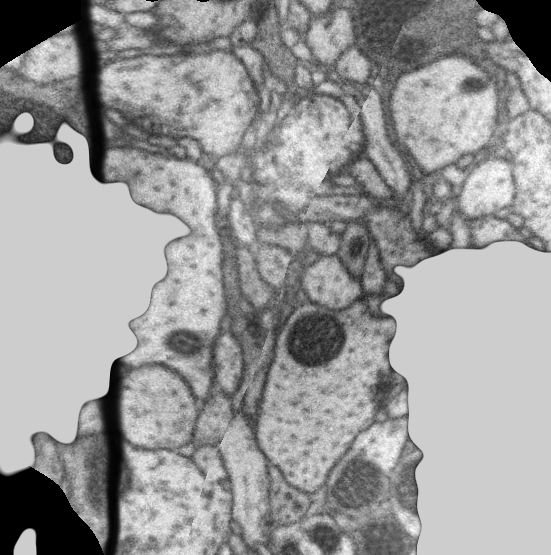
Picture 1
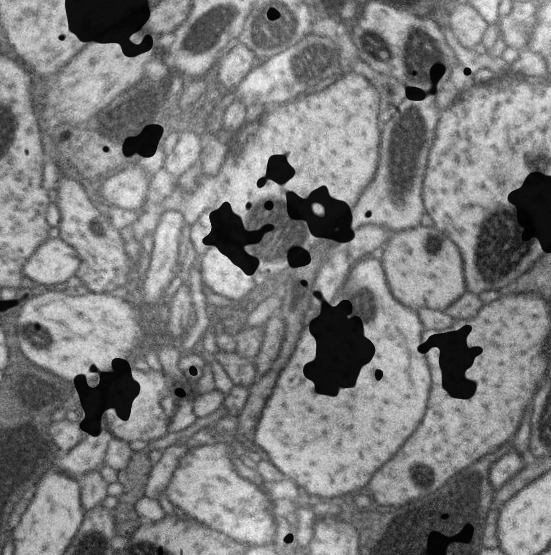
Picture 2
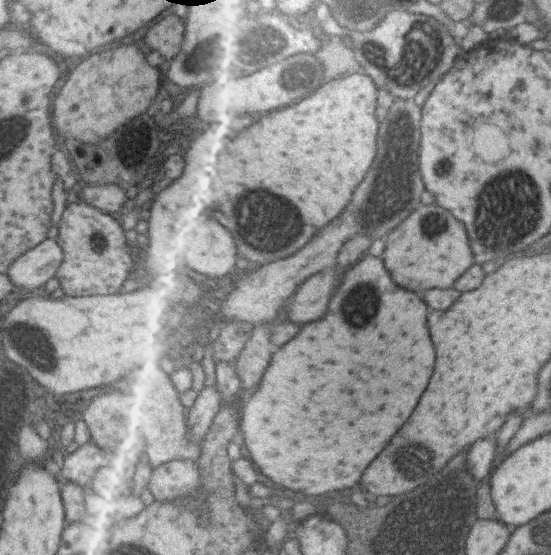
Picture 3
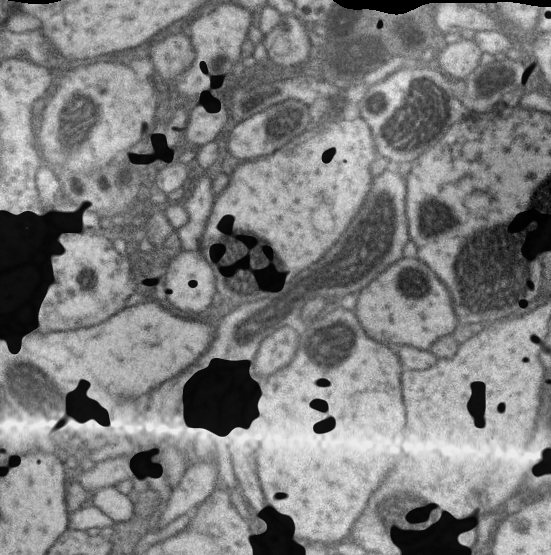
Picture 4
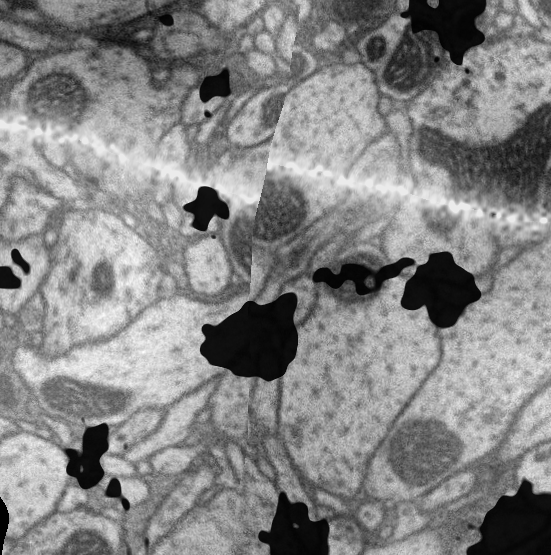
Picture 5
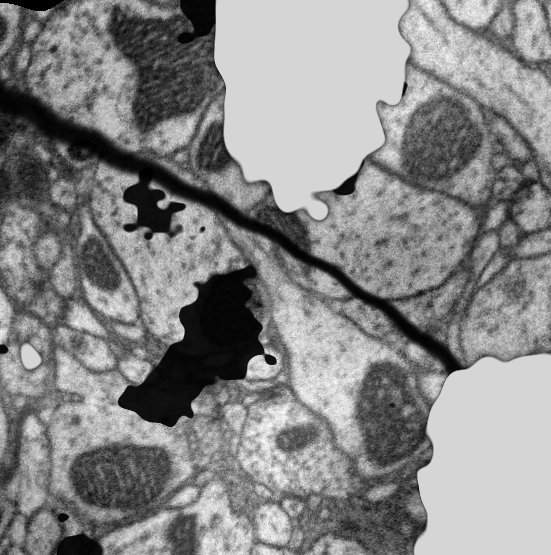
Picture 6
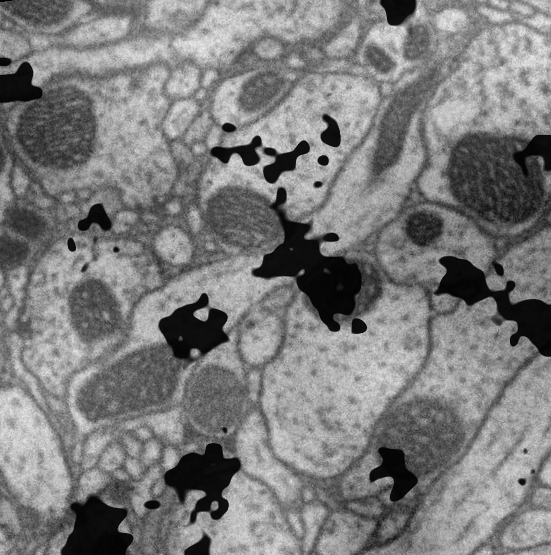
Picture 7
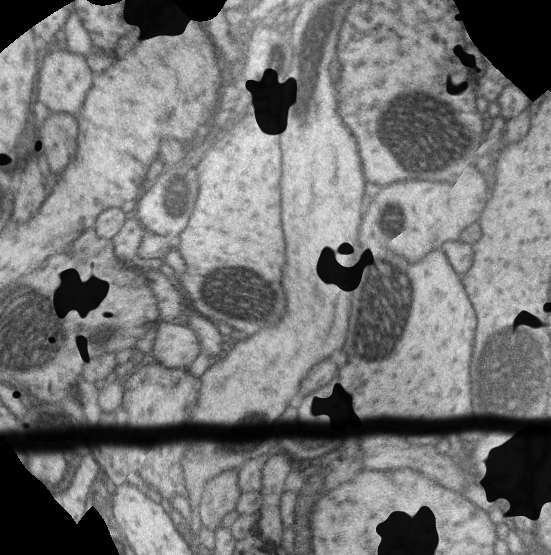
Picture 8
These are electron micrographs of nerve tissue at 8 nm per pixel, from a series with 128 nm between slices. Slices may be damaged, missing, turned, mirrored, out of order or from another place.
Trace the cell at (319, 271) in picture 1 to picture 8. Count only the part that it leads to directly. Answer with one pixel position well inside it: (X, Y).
(178, 344)

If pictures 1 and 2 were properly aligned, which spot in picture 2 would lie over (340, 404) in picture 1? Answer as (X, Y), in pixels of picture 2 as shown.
(288, 146)

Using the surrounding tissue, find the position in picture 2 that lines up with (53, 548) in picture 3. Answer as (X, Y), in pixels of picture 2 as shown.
(68, 521)

